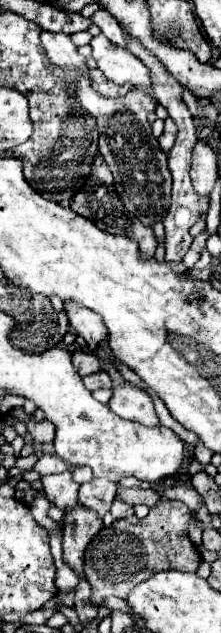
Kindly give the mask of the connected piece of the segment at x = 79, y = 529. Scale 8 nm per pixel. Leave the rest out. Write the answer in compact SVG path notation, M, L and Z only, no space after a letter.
M76 505L72 513L64 517L64 541L62 541L62 559L74 569L78 577L84 577L84 551L88 543L100 533L102 519L96 517L90 509Z

